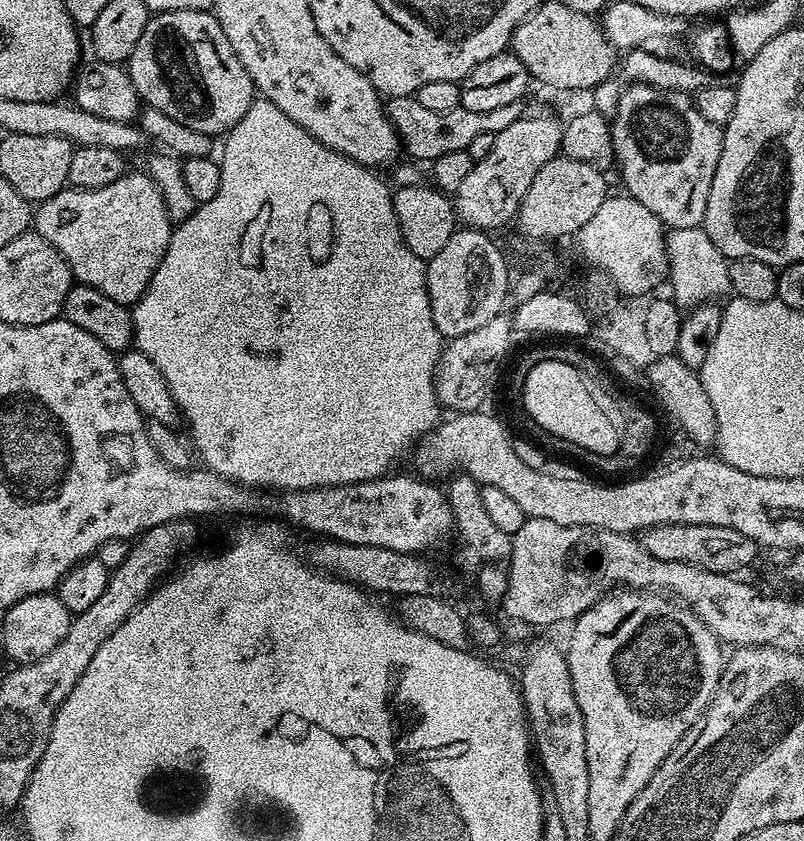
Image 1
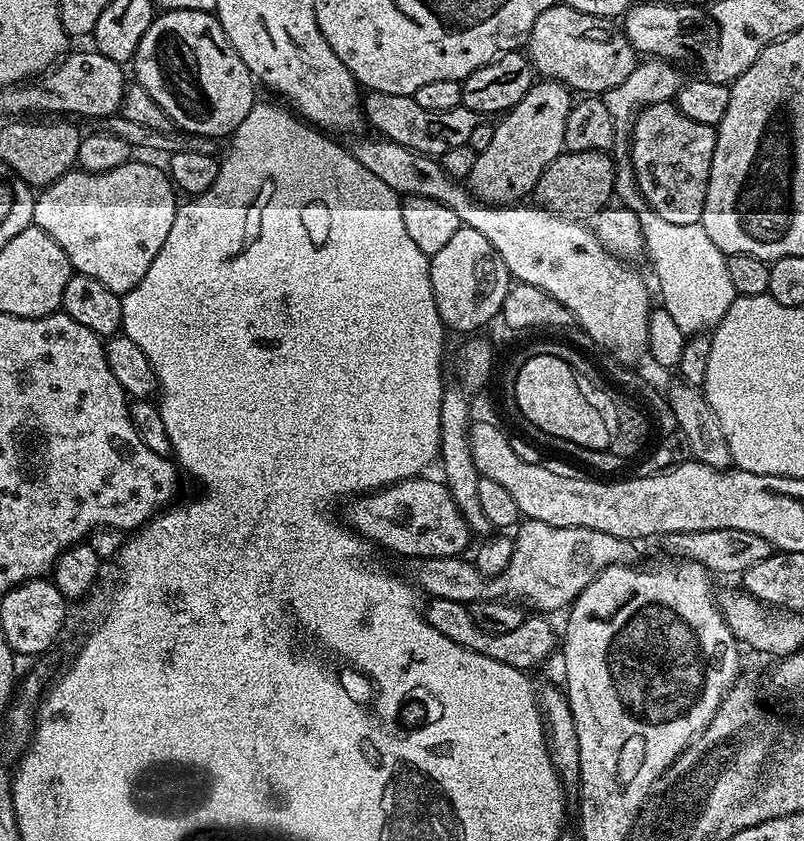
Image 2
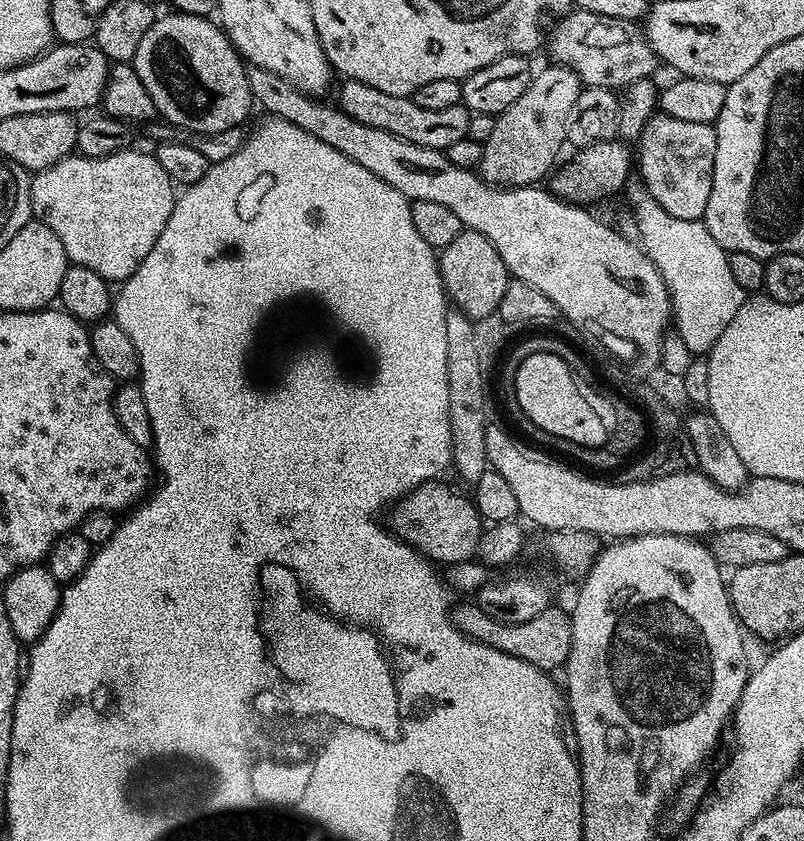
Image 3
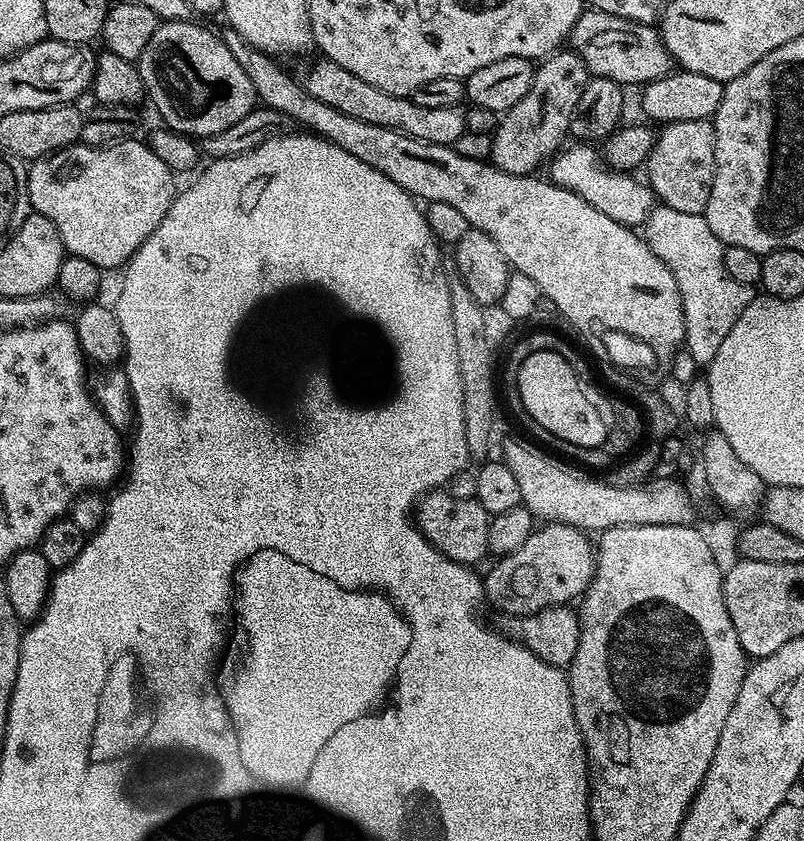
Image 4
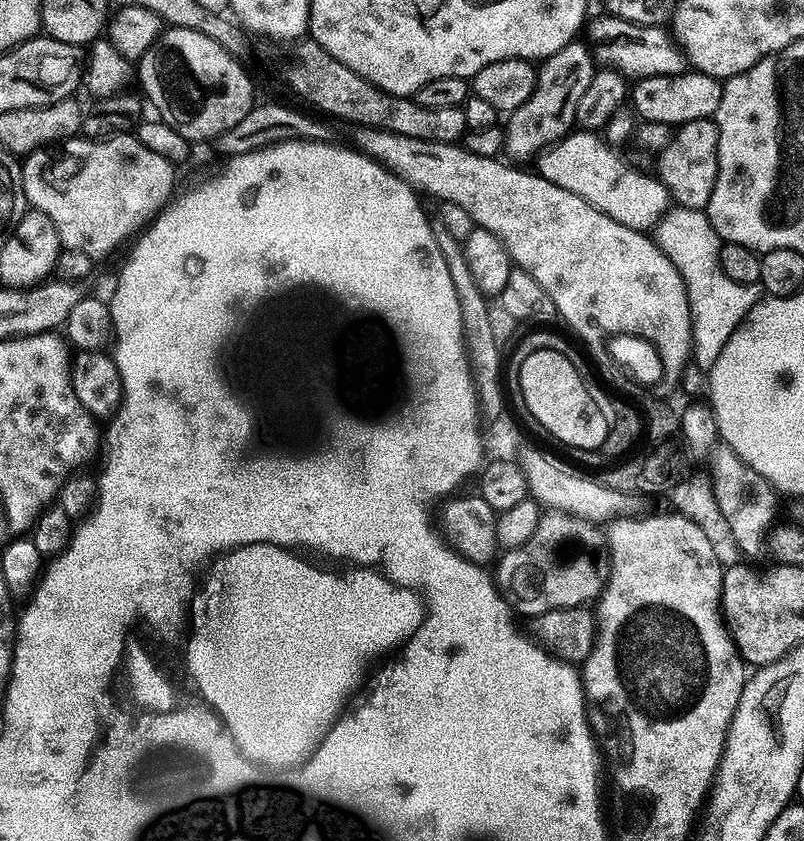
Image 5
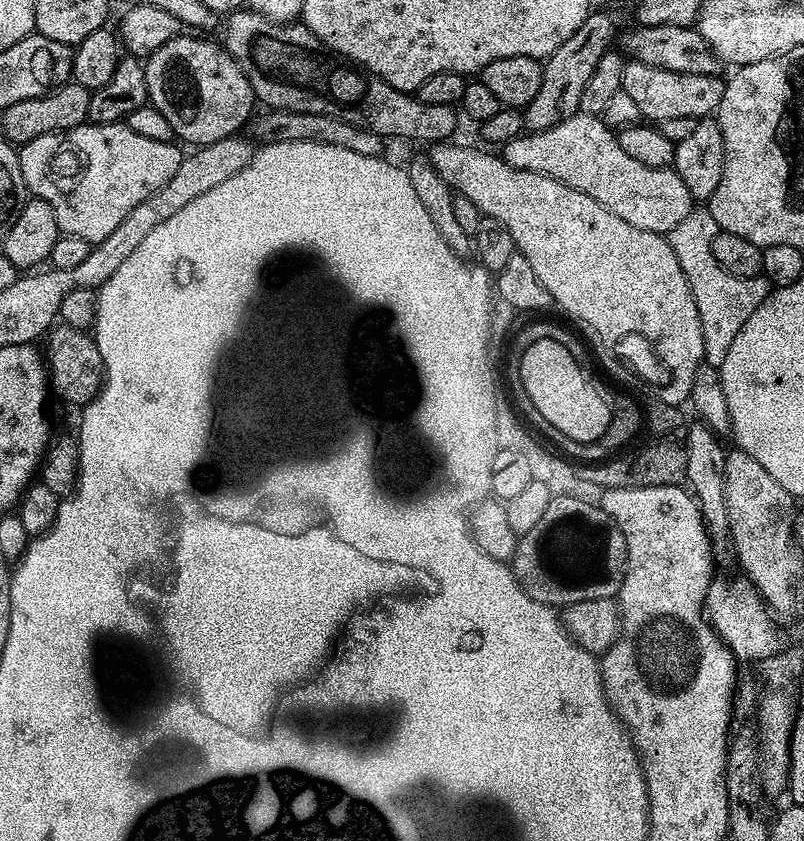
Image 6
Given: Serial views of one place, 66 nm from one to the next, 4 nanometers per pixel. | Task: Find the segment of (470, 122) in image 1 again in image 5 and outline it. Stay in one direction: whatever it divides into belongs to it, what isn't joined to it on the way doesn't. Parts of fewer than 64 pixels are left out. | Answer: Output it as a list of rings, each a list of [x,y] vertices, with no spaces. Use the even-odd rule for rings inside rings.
[[[292,38],[287,42],[262,44],[260,60],[264,63],[265,70],[278,83],[285,84],[298,99],[305,100],[309,109],[325,117],[337,116],[340,120],[349,120],[350,123],[365,128],[381,128],[384,132],[402,134],[406,138],[433,140],[439,144],[457,143],[468,128],[463,108],[426,110],[426,106],[418,106],[415,99],[391,96],[366,78],[354,74],[350,66],[342,66],[338,58],[326,54],[326,50],[322,50],[322,46],[318,46],[314,39]]]

